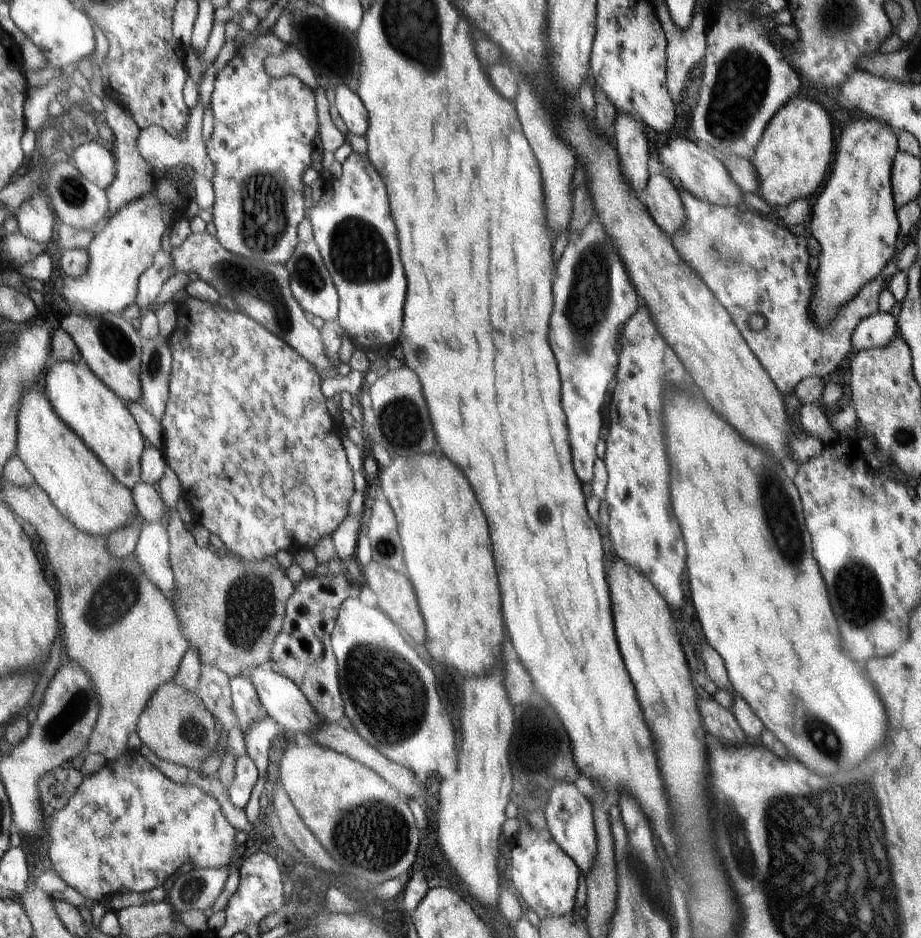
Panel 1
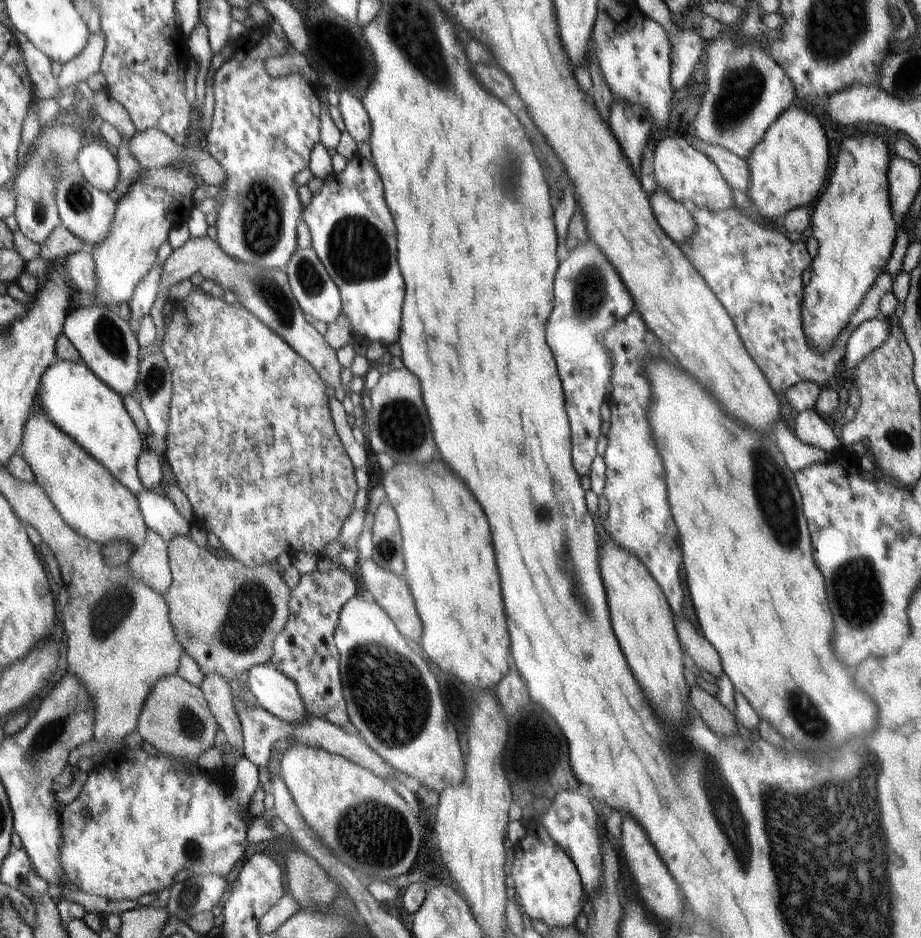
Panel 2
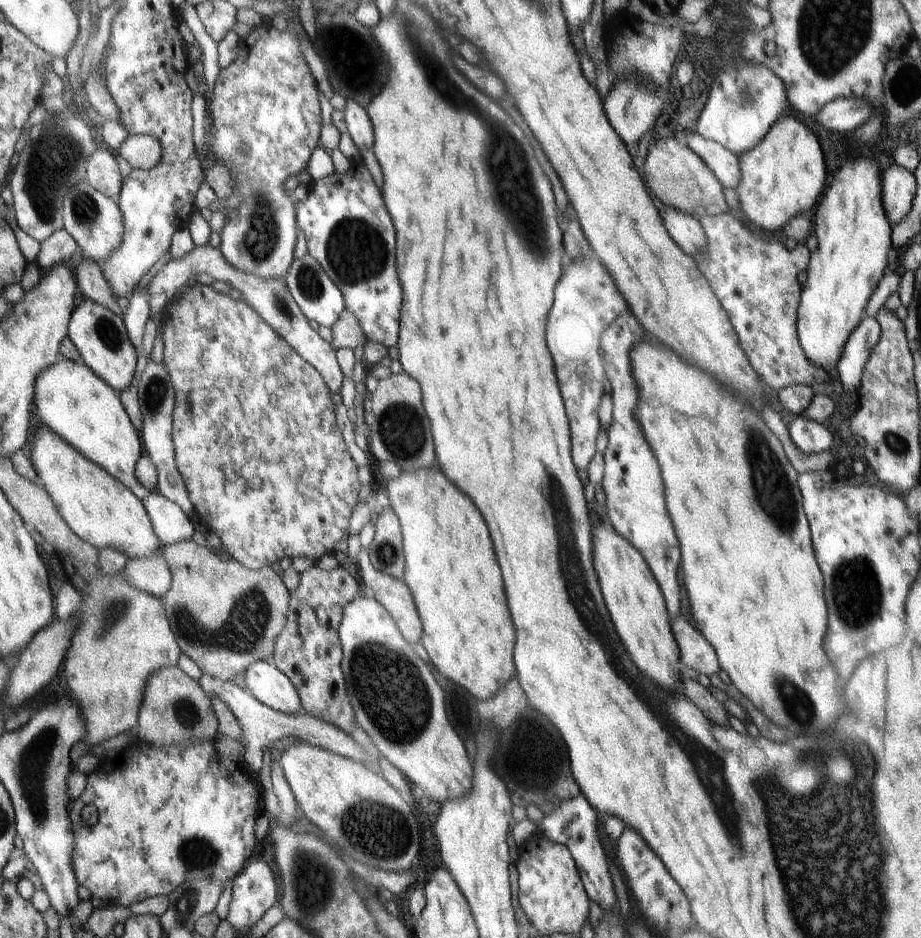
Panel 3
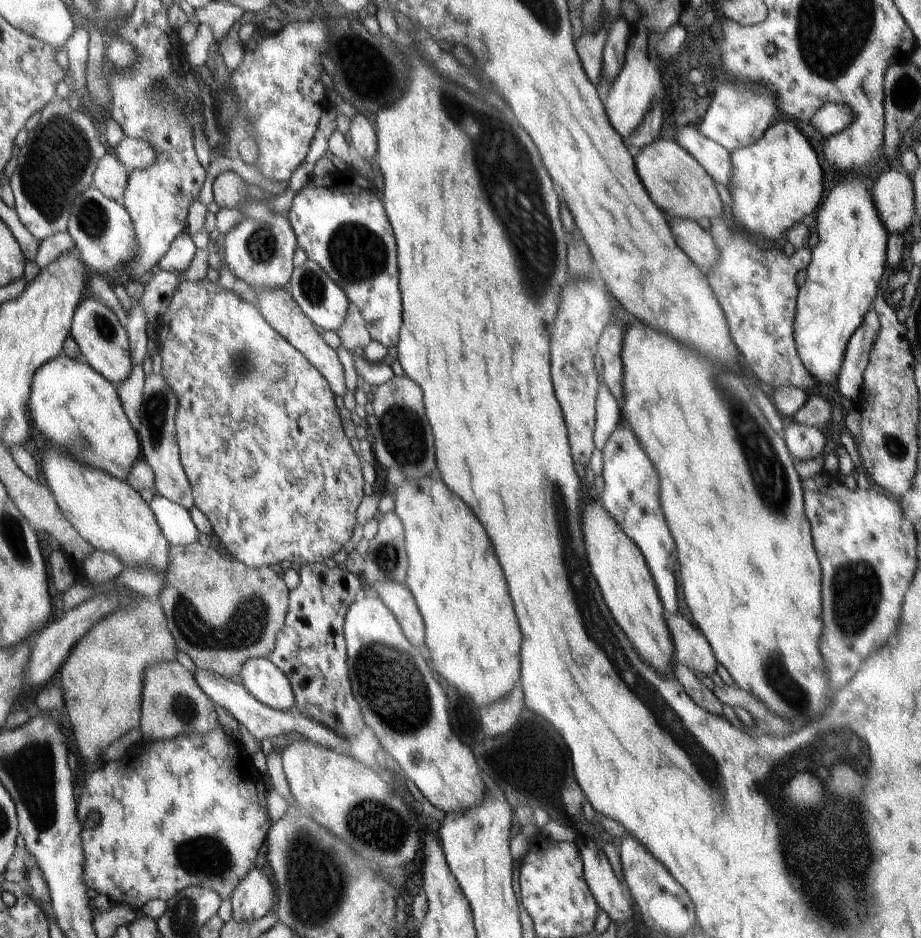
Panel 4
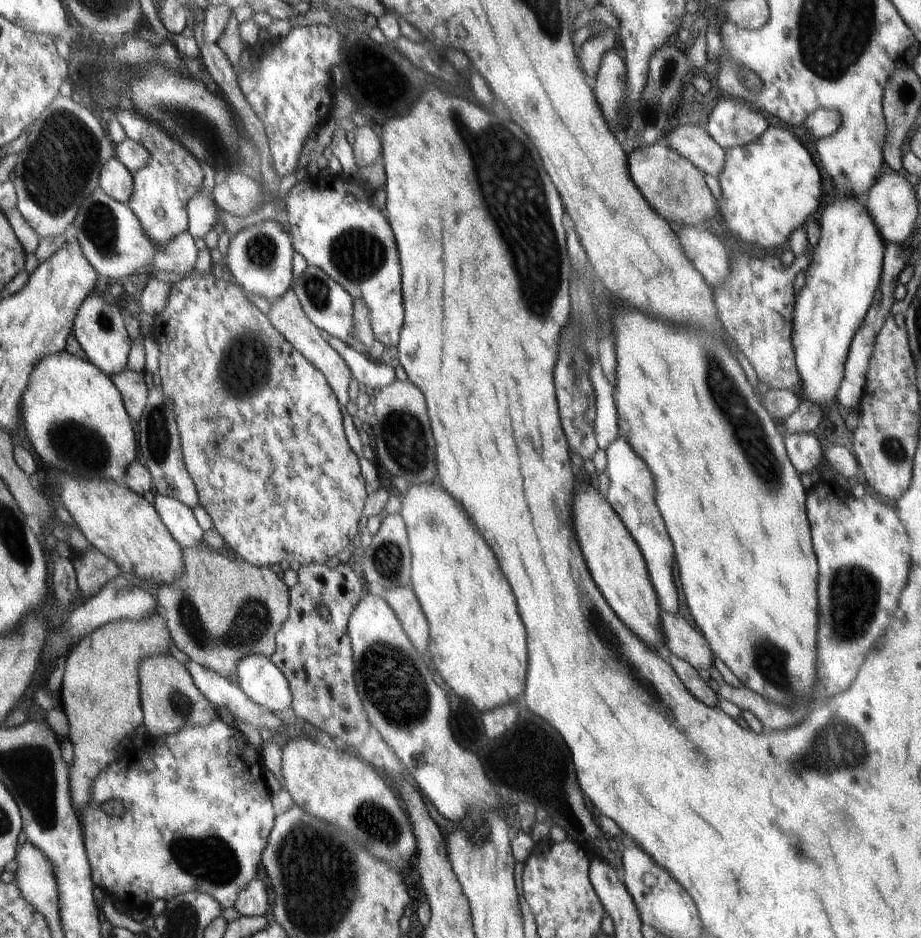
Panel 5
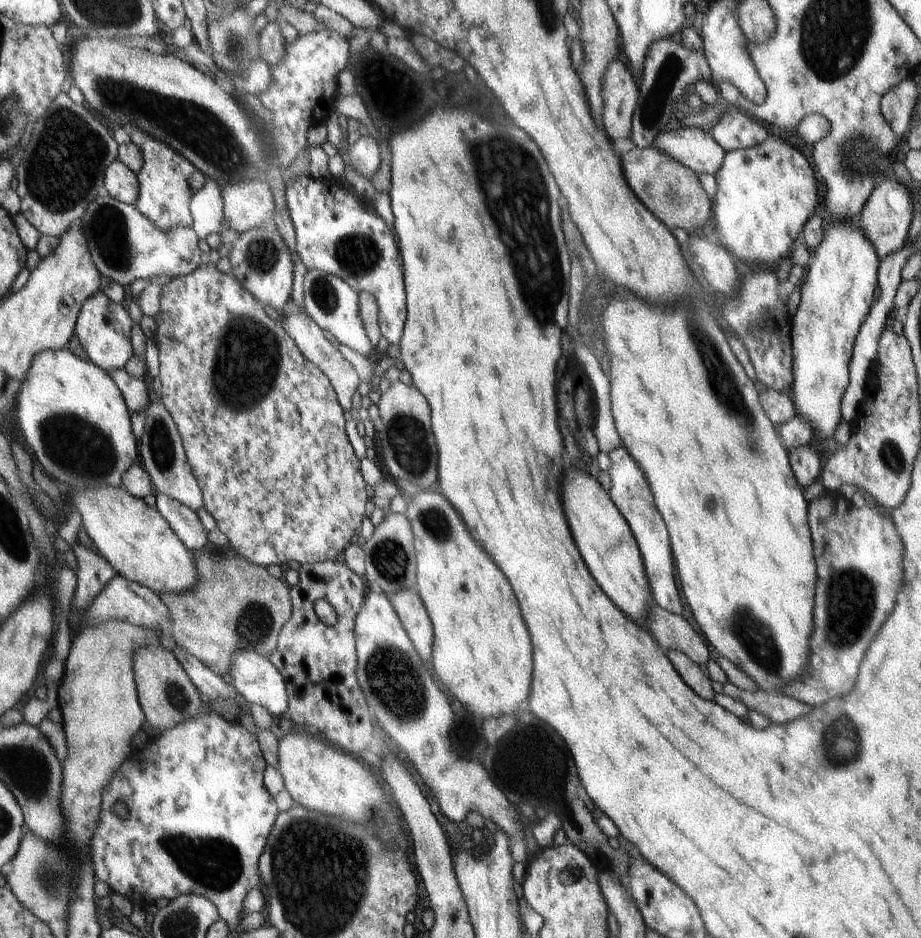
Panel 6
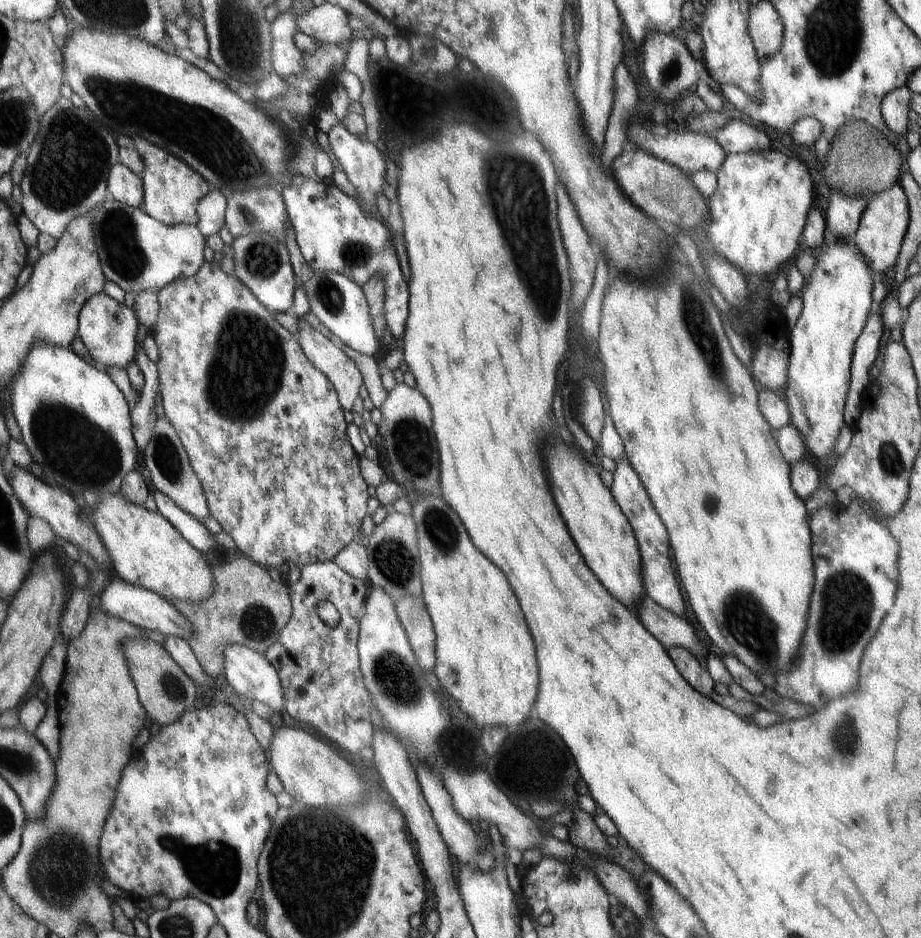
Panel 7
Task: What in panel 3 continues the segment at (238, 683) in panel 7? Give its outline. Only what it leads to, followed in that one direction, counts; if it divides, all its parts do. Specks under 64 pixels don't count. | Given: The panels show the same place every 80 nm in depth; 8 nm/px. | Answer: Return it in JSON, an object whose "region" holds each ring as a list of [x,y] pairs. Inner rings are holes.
{"region":[[[254,662],[245,673],[246,689],[256,700],[280,714],[303,712],[294,684],[273,663]]]}

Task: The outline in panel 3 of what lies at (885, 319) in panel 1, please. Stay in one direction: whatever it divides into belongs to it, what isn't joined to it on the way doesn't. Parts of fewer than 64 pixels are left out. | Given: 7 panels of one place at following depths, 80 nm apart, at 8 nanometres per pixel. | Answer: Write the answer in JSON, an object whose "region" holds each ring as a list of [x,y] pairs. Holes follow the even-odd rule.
{"region":[[[864,317],[846,340],[837,363],[844,390],[857,392],[858,395],[862,368],[878,344],[881,332],[882,328],[875,318]]]}

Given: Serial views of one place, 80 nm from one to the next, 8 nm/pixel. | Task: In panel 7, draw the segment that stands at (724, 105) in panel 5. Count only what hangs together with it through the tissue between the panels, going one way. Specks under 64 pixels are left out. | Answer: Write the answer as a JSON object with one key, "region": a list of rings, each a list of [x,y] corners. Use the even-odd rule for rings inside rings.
{"region":[[[736,118],[718,130],[715,140],[728,154],[746,154],[746,152],[764,152],[772,147],[771,140],[764,132]]]}

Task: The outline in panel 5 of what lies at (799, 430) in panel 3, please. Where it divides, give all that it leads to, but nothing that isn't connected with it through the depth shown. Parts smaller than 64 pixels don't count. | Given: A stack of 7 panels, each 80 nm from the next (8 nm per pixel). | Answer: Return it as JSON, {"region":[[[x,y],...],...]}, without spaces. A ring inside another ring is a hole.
{"region":[[[800,433],[784,435],[784,444],[796,472],[800,475],[808,474],[821,467],[824,462],[820,442],[814,434]]]}

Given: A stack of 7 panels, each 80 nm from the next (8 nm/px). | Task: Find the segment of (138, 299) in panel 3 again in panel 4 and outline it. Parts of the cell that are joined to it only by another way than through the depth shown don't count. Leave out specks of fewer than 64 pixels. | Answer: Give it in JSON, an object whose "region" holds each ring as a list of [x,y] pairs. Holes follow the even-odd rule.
{"region":[[[136,301],[127,313],[128,321],[126,322],[128,323],[125,330],[129,339],[130,357],[133,365],[142,365],[147,352],[146,325],[148,318],[146,317],[144,306],[139,301]]]}

